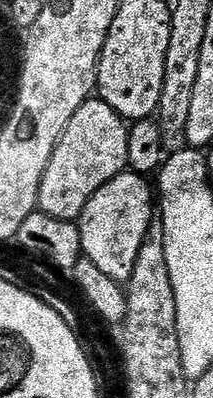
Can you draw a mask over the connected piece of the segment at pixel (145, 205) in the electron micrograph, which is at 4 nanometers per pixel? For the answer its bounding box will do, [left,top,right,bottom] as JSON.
[77,173,156,283]

